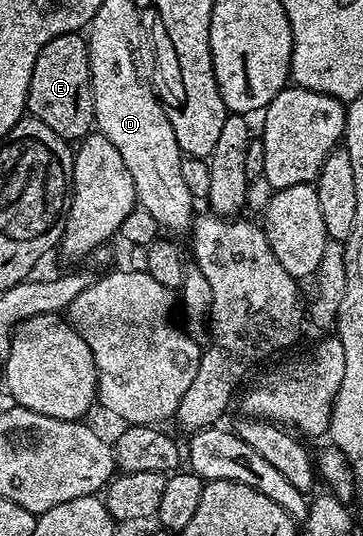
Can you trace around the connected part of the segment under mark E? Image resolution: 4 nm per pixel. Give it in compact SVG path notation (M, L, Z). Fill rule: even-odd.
M80 33L58 35L58 39L50 39L42 51L38 51L38 59L34 59L34 71L30 75L28 88L27 112L38 118L50 131L54 131L69 143L79 142L93 132L96 116L94 115L94 99L92 98L92 76L88 62L88 42Z

